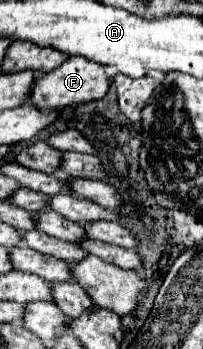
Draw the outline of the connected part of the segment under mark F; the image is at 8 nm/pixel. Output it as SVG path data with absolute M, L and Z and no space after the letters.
M69 57L57 69L43 73L41 77L35 77L27 101L35 109L39 109L43 113L51 113L55 109L63 109L69 105L97 101L97 99L105 97L107 89L109 89L109 79L105 77L105 71L101 65L95 65L93 61L87 61L85 57Z

